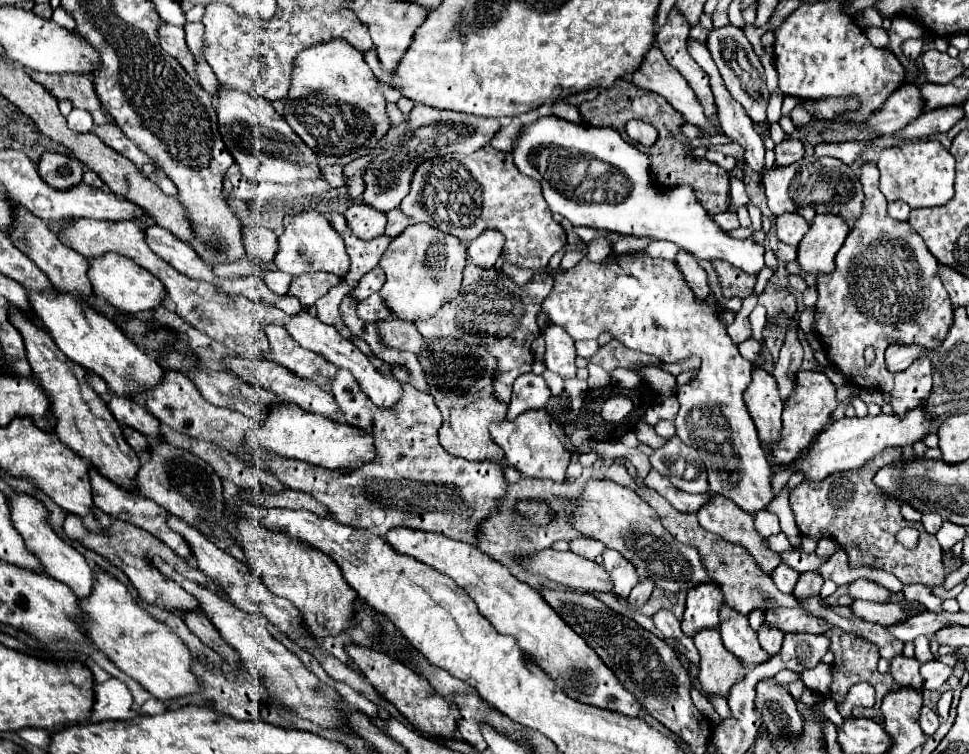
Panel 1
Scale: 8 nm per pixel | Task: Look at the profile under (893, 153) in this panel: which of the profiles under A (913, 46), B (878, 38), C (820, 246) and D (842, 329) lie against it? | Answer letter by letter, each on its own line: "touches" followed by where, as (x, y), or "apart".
A: apart
B: apart
C: apart
D: touches (879, 185)

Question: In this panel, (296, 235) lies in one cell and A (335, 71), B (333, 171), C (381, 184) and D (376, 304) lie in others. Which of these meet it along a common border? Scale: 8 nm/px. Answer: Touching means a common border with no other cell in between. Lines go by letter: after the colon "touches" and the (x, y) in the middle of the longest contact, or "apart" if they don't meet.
A: apart
B: apart
C: apart
D: apart

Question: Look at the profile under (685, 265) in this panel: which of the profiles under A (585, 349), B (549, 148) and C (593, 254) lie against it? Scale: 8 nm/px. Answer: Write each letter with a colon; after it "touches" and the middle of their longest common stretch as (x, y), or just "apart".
A: apart
B: touches (689, 252)
C: apart

